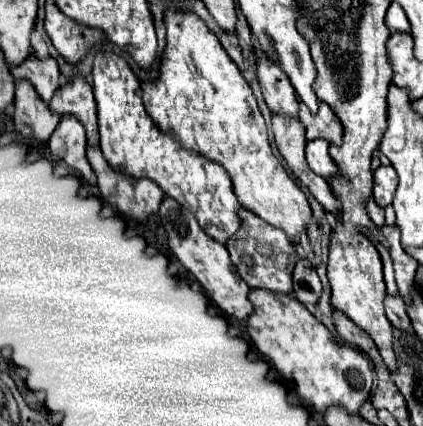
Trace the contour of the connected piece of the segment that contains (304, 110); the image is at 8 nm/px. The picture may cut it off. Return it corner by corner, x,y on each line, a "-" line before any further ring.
299,100
299,120
307,130
307,140
325,138
327,142
333,142
337,146
341,144
343,126
339,124
339,118
331,112
331,108
325,102
319,100
317,114
311,114
309,108

